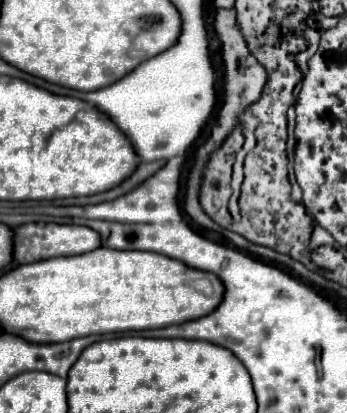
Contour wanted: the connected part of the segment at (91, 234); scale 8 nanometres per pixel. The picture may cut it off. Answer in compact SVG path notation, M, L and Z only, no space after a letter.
M36 222L36 224L24 224L14 228L14 258L18 264L32 264L56 256L76 256L86 254L96 248L100 248L100 234L86 226L70 226L70 224L54 224L54 222Z

